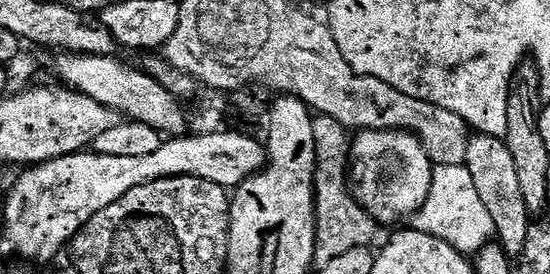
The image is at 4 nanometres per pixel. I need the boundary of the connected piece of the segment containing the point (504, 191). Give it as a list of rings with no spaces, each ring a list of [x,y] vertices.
[[[472,134],[467,144],[465,165],[469,173],[473,173],[473,181],[485,185],[482,188],[483,200],[485,205],[489,205],[489,213],[493,213],[495,233],[502,246],[523,248],[529,230],[529,212],[525,197],[521,197],[521,185],[517,185],[517,165],[513,163],[513,153],[509,153],[506,142],[499,135]]]

